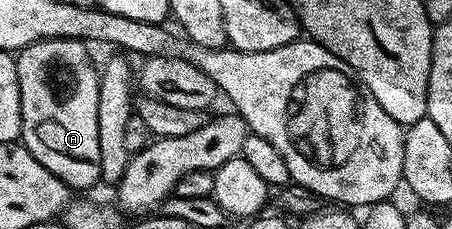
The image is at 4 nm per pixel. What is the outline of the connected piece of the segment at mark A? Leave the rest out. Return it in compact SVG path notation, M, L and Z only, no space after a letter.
M46 39L19 50L16 57L22 144L46 171L58 175L72 191L88 189L100 181L100 75L97 66L92 66L88 49L85 42L74 39Z

